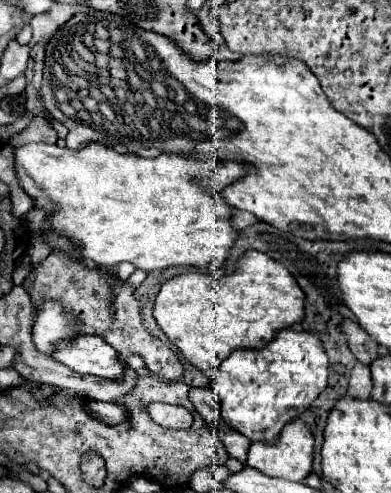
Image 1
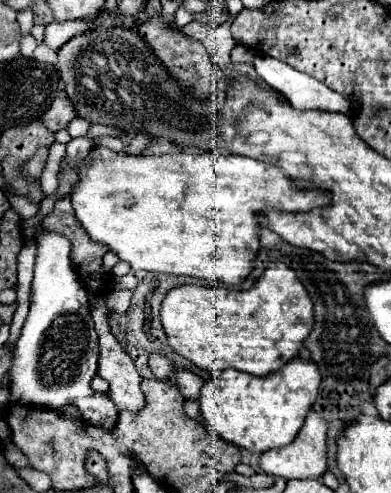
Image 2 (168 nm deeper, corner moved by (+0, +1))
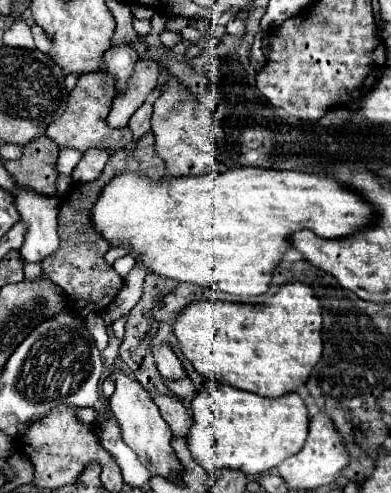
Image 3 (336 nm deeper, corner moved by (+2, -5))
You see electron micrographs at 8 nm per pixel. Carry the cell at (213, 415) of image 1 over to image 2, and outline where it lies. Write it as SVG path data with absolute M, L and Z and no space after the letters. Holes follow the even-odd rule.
M176 368L176 386L184 398L198 400L198 394L200 394L200 388L204 386L204 380L186 368Z

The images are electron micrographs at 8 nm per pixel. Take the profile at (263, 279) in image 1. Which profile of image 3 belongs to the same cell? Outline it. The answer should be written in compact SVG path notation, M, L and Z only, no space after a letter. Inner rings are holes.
M292 284L290 292L280 290L274 296L274 302L266 306L257 306L257 296L246 303L224 300L202 300L192 302L178 312L172 332L178 340L182 354L192 362L194 370L207 379L218 380L221 384L230 384L240 390L248 390L262 396L282 396L296 390L304 384L318 362L322 352L322 318L316 318L316 298L306 284Z

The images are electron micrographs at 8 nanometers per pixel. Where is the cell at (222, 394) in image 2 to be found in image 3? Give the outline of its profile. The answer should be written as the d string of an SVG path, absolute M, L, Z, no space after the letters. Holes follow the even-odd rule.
M228 384L214 385L198 392L190 408L192 408L194 426L186 442L188 442L188 450L192 452L192 458L206 472L214 472L218 468L238 468L252 476L262 474L270 468L276 468L290 454L298 452L308 434L308 410L298 392L290 392L280 398L264 398L246 390L232 388Z

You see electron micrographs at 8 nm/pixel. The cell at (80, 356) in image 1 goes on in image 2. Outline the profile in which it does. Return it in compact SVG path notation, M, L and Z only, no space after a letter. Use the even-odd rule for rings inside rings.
M90 292L90 304L92 304L92 318L96 324L96 332L100 338L100 360L98 360L98 376L106 378L110 382L110 400L116 404L116 408L122 412L140 412L146 406L146 398L140 390L140 374L136 372L132 360L128 354L124 354L124 348L118 344L118 340L112 336L110 328L108 328L108 320L106 320L106 296L96 296Z

